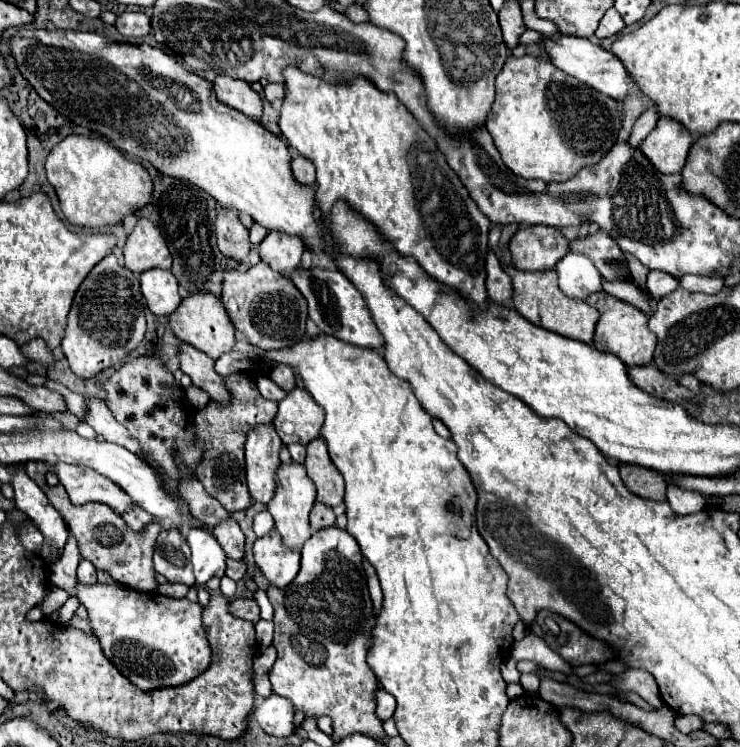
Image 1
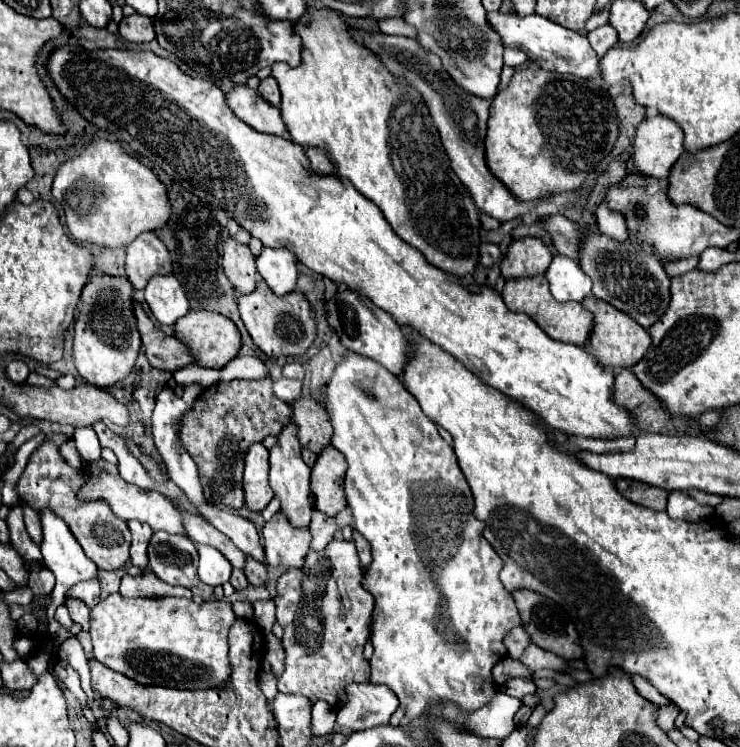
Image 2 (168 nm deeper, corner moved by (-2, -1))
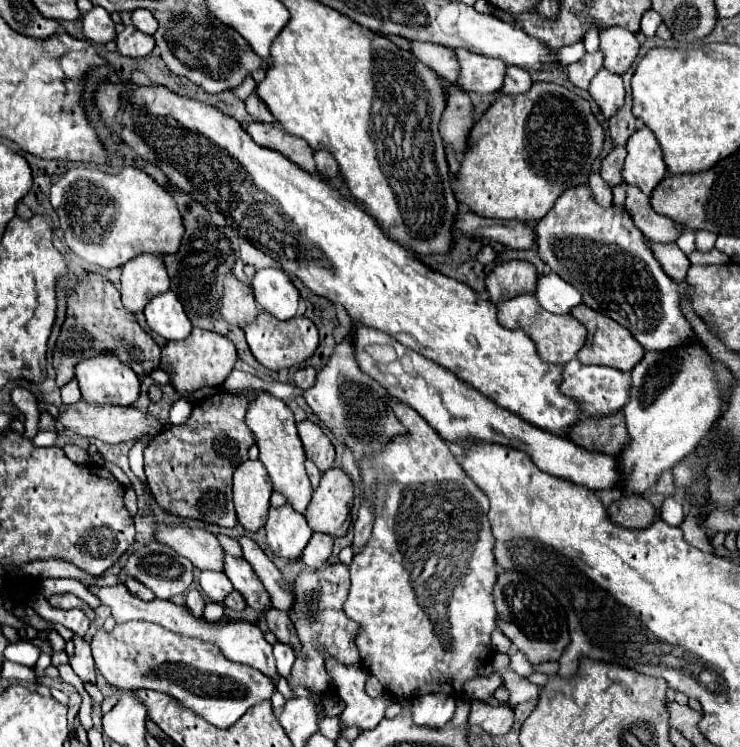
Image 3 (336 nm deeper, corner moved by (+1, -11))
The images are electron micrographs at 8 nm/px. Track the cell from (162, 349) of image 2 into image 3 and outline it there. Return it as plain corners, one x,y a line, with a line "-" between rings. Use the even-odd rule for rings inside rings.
88,273
86,281
76,281
72,291
66,295
66,321
60,329
52,365
56,371
56,385
62,387
74,379
74,367
80,359
100,355
100,351
112,351
122,363
128,363
138,375
148,375
160,365
160,347
154,339
138,325
132,313
128,313
120,301
120,291
102,275

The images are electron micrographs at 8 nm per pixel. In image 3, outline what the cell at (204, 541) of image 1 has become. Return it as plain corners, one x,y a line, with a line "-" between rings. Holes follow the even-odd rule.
202,571
200,573
200,587
202,587
208,601
214,601
220,605
234,591
230,579
224,573
216,573
216,571

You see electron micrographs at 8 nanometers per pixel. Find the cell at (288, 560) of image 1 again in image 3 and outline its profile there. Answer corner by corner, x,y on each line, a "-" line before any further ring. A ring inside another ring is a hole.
270,507
268,521
264,525
266,539
274,551
274,555
284,557
288,561
298,559
312,535
304,515
294,511
294,507

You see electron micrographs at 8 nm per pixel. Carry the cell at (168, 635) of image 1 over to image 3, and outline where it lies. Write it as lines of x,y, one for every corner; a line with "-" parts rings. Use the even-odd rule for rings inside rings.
126,621
116,625
112,633
100,629
90,645
98,671
112,687
120,691
154,689
170,693
184,707
220,729
234,725
250,707
270,699
274,693
272,681
258,669
228,661
216,645
176,635
156,623

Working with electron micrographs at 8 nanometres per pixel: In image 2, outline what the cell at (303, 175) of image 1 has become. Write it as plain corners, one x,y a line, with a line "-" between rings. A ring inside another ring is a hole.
311,147
311,149
305,151
305,155
307,155
307,159
309,159
309,163
311,163
311,169
313,169
315,173
321,173
321,175
331,175
331,173
333,173
333,165
331,165
331,161
327,159
325,151
321,151
321,149
317,149
317,147

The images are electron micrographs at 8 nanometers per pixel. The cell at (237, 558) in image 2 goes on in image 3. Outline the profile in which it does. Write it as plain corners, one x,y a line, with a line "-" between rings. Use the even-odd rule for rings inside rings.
226,555
226,571
224,573
232,581
234,589
238,593
242,593
242,597
254,611
264,615
264,611
268,611
268,607
272,607
272,603
268,599
268,591
264,591
264,585
254,575
254,571
246,559
236,559
232,555

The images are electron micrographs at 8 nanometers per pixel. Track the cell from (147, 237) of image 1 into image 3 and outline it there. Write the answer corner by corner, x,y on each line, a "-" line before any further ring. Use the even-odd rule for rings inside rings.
138,255
122,267
122,303
130,313
140,313
148,301
170,289
170,279
160,255

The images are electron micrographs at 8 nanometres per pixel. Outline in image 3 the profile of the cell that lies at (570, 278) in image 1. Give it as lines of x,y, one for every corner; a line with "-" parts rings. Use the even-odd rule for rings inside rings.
556,273
542,275
534,291
536,301
550,313
570,313
582,301
582,295

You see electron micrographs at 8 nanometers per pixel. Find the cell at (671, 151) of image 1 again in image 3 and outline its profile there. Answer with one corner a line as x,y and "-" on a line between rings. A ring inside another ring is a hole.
648,127
638,129
626,143
628,157
622,169
622,177
628,185
638,187
642,193
650,195
652,189
666,175
666,163
662,159
662,149

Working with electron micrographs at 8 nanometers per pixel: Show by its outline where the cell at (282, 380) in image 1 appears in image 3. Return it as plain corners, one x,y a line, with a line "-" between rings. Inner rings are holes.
302,367
302,369
298,369
298,371
294,373
294,383
296,383
296,387
300,387
300,389
312,387
314,381
316,381
316,369
314,369
314,367

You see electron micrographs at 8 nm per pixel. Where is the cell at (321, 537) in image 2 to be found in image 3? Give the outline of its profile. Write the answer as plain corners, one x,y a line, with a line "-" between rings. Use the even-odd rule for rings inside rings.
314,533
302,551
302,561
312,569
320,569
324,567
330,553
332,553
332,537
324,533

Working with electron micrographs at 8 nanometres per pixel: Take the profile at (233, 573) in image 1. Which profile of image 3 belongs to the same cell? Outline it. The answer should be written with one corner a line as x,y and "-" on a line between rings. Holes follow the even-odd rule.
232,591
232,593
226,597
224,607
226,607
226,609
232,609
232,611
242,611
242,609
246,609
246,603
244,603
244,597
242,597
238,591

